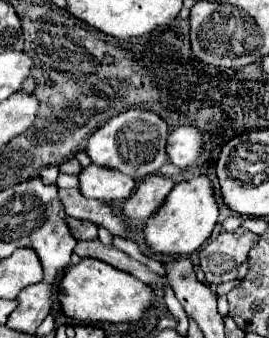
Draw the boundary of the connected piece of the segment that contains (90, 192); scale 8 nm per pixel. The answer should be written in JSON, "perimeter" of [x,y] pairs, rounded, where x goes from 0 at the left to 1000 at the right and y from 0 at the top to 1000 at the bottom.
{"perimeter":[[[353,485],[294,509],[294,562],[316,586],[353,586],[375,598],[472,592],[502,556],[502,533],[435,503],[368,497]]]}

